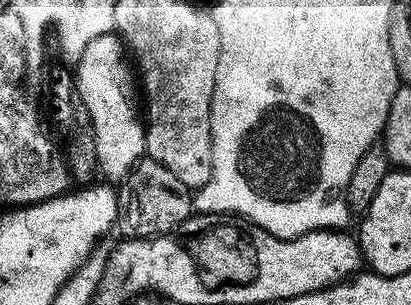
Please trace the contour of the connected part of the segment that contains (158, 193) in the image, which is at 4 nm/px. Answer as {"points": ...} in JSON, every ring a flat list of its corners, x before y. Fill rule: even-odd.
{"points":[[149,157,135,163,134,170,121,180,117,188,117,230,123,231,126,239,157,239,159,235,177,232,177,227,192,215,192,191,176,177,176,173,164,169]]}

